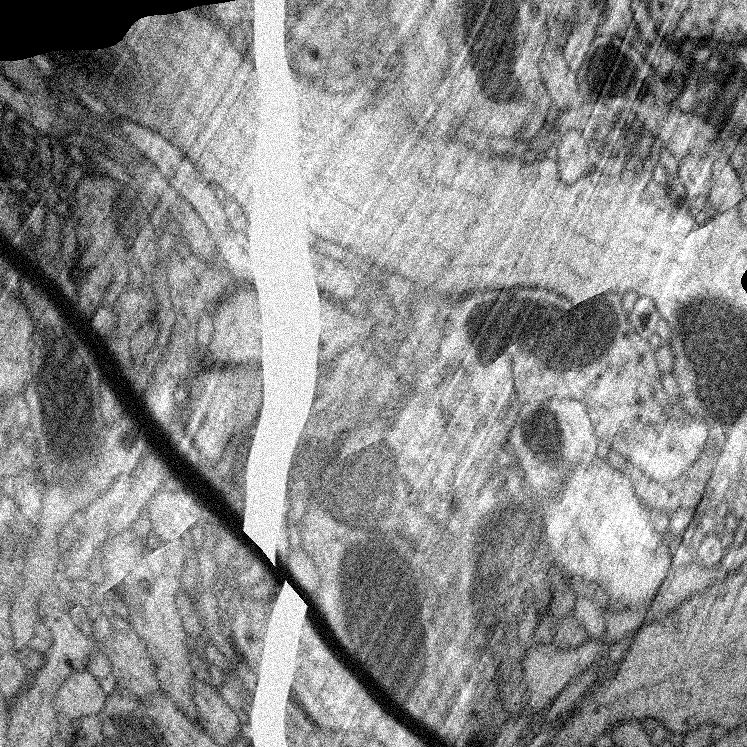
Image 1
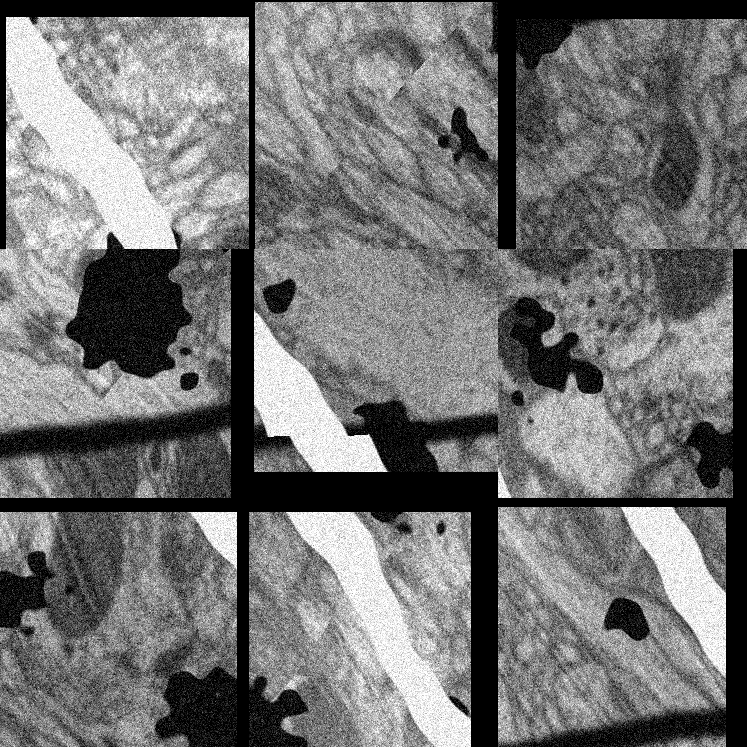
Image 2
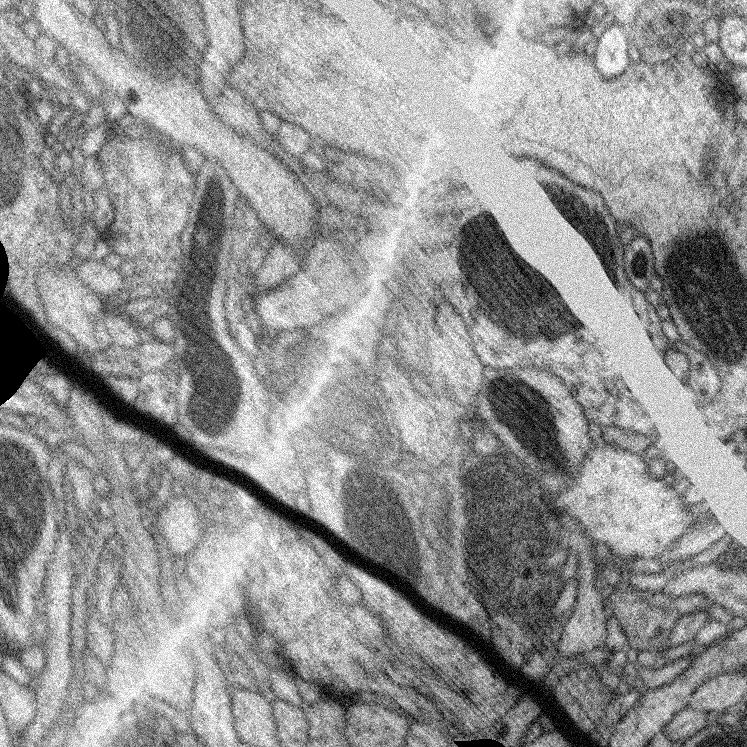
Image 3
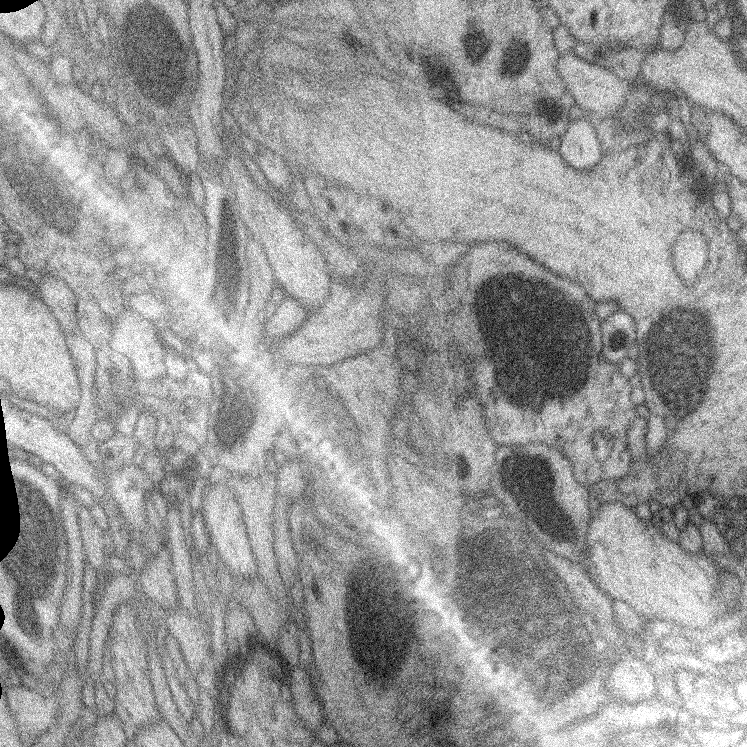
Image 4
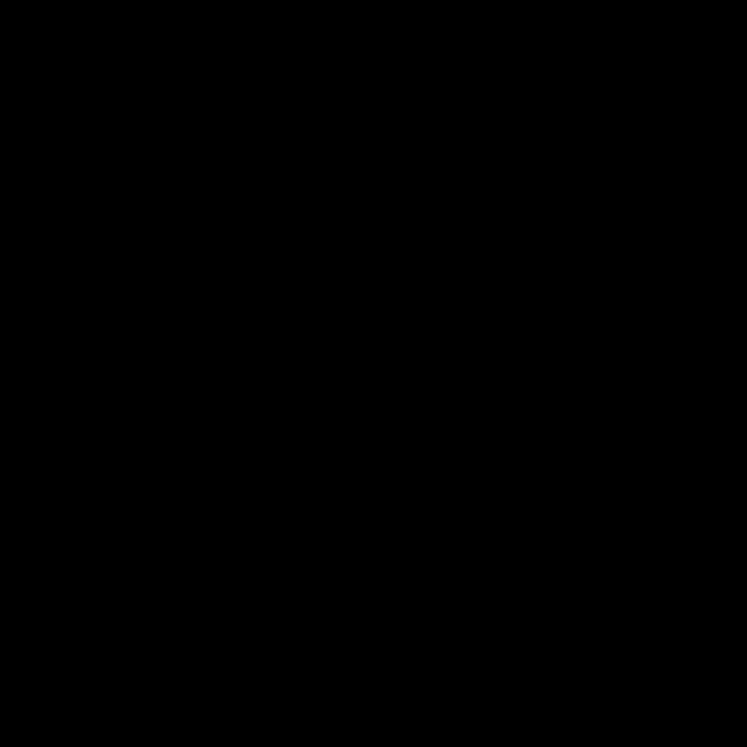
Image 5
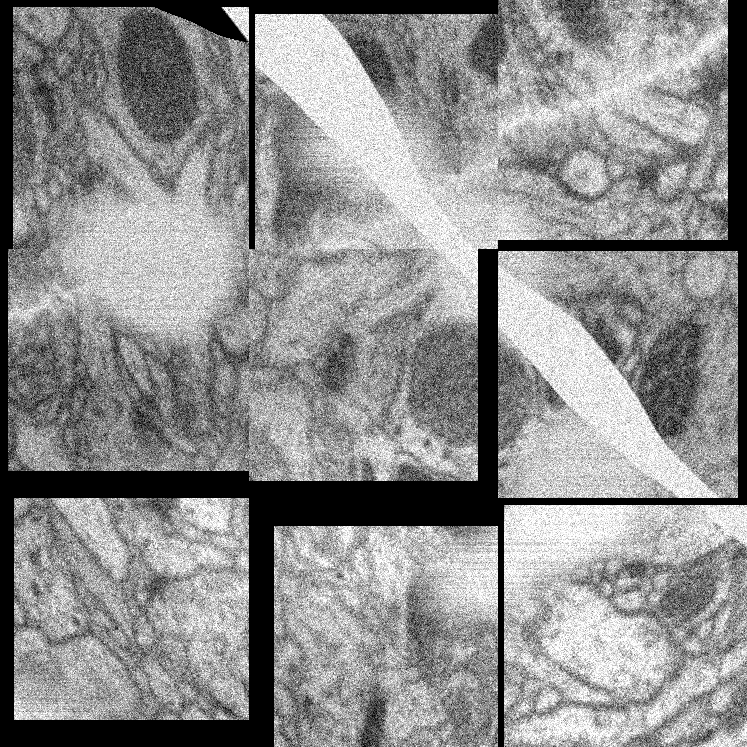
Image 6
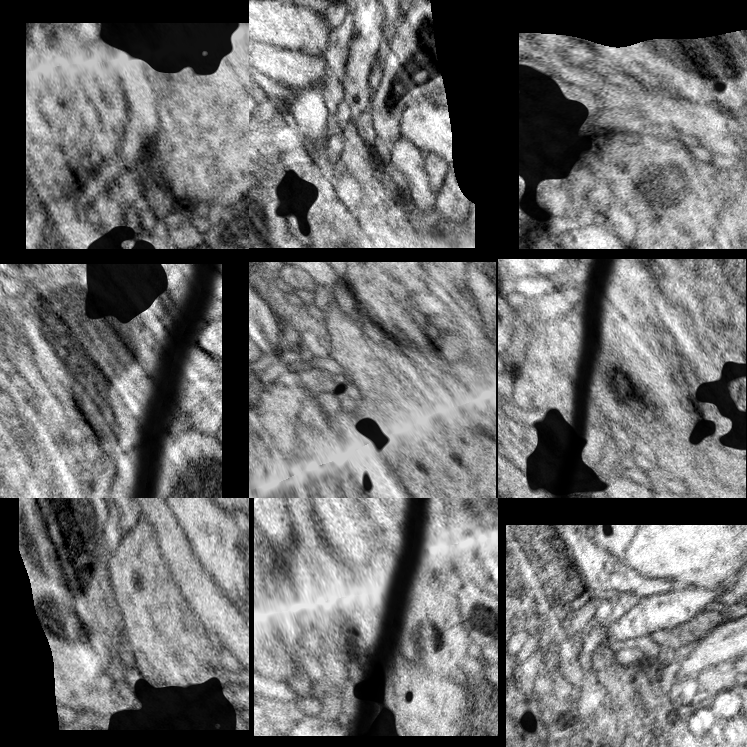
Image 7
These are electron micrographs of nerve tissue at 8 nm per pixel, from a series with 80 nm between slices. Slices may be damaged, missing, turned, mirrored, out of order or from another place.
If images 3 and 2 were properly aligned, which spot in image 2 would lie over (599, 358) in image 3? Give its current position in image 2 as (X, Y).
(592, 290)

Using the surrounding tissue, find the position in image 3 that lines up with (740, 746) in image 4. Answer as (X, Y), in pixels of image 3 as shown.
(674, 681)

